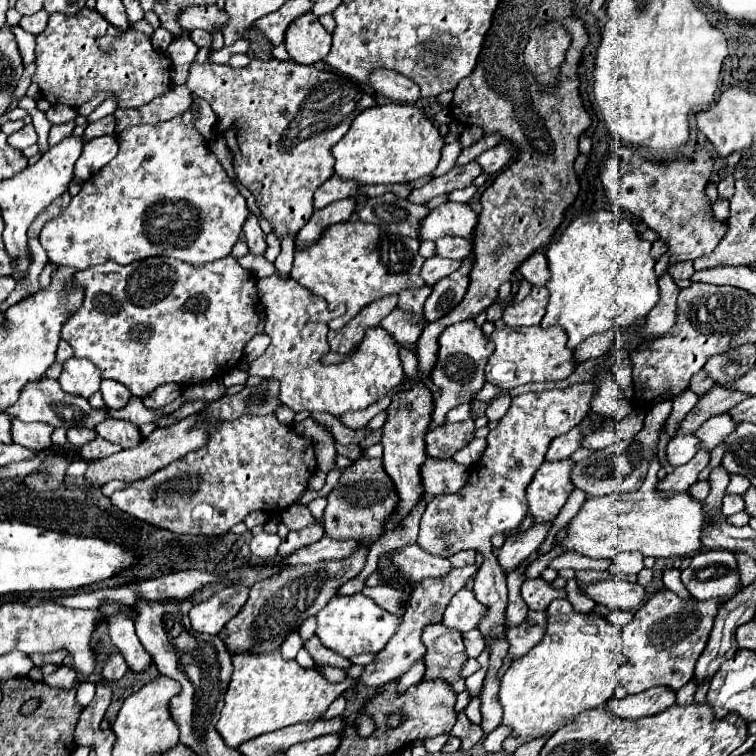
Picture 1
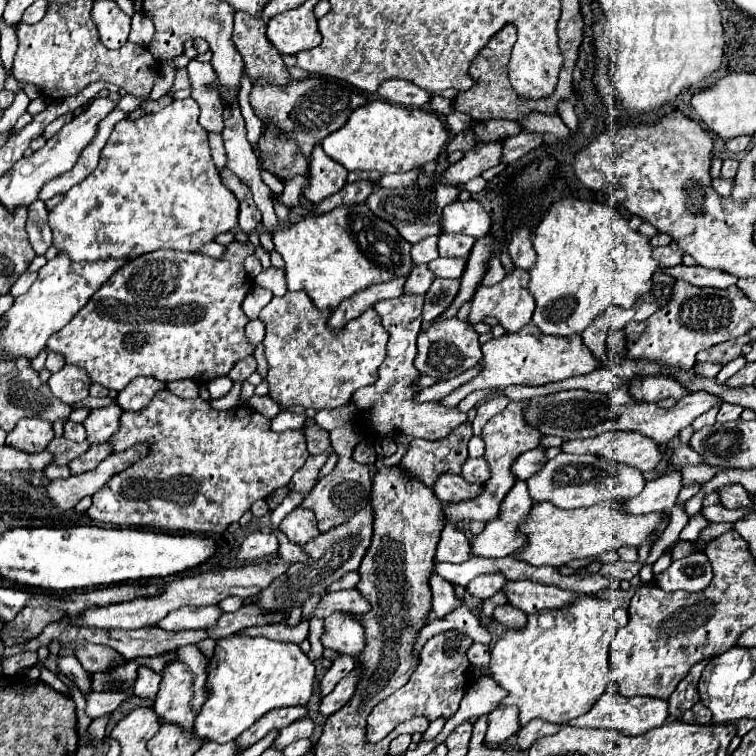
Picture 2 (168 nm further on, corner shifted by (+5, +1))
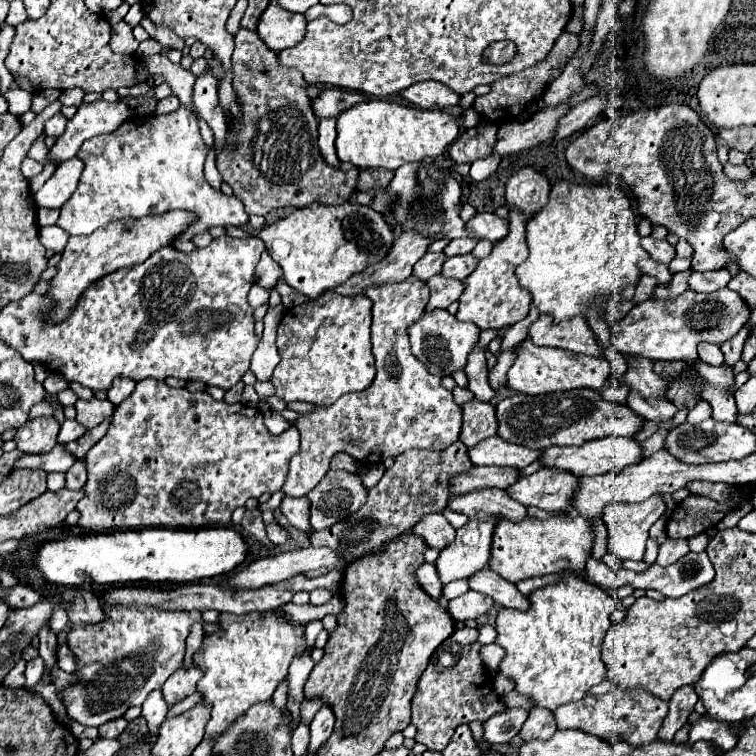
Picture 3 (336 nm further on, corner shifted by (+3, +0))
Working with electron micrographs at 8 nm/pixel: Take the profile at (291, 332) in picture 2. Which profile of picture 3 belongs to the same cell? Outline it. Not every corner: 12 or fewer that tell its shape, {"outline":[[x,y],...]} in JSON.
{"outline":[[372,301],[286,309],[276,397],[328,407],[376,377]]}

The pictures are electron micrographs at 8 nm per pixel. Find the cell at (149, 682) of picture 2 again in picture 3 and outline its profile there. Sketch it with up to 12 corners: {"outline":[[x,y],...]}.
{"outline":[[160,689],[150,691],[142,715],[148,721],[152,743],[168,713]]}

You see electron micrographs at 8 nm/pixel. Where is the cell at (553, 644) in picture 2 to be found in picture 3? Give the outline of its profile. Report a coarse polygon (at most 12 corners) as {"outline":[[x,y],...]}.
{"outline":[[564,575],[500,609],[500,673],[534,707],[606,679],[616,599]]}

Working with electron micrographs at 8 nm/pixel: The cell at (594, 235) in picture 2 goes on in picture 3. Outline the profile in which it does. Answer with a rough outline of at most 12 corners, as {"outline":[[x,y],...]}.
{"outline":[[556,181],[516,277],[540,315],[640,281],[628,197]]}

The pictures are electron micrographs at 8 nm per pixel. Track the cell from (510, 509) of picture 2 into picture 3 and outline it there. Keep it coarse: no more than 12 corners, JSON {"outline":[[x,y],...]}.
{"outline":[[500,517],[472,519],[436,561],[444,585],[492,557]]}

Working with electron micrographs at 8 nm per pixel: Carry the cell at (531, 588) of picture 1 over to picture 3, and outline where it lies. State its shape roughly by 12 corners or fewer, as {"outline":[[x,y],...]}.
{"outline":[[492,569],[470,577],[470,589],[490,595],[498,605],[528,609],[520,593]]}

